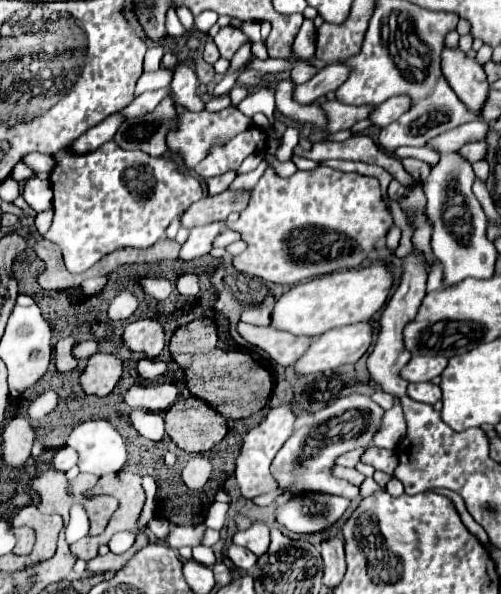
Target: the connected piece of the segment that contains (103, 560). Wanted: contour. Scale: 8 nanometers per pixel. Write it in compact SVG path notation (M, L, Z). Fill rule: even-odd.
M132 546L126 554L122 554L122 556L96 556L94 560L90 560L88 562L88 570L92 572L92 574L102 574L102 572L116 572L116 570L120 570L132 556L134 556L134 550L136 546Z

